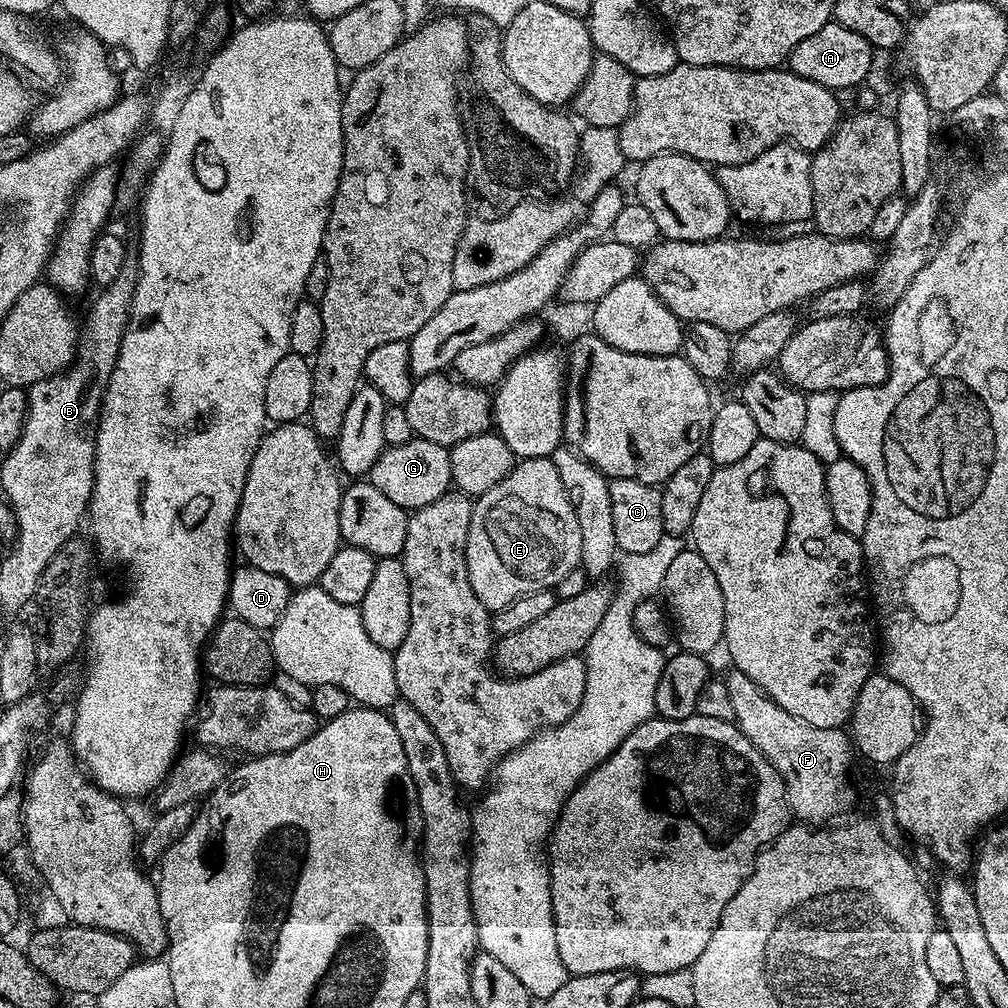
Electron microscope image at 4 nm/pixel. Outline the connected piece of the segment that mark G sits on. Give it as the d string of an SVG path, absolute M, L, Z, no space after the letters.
M419 438L402 446L385 447L378 462L374 462L370 483L382 490L382 494L386 494L394 506L402 506L405 510L430 506L430 502L438 502L438 498L447 496L453 487L448 454L449 449Z

